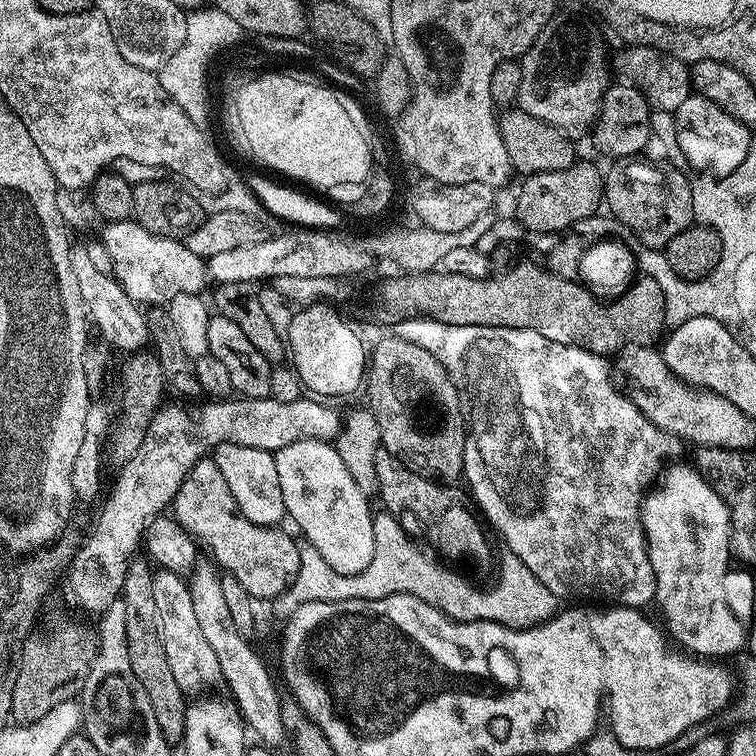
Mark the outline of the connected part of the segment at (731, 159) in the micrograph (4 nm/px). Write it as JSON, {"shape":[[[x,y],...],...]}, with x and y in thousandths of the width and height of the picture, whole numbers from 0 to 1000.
{"shape":[[[917,124],[894,143],[892,152],[897,190],[907,204],[911,224],[938,222],[942,226],[938,229],[948,235],[966,231],[981,218],[992,198],[996,176],[976,156],[960,151],[955,140],[947,140],[939,130]]]}

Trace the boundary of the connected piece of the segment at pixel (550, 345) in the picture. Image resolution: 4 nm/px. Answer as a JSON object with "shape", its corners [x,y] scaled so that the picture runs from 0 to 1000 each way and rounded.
{"shape":[[[565,421],[526,423],[521,433],[521,442],[526,447],[537,447],[537,452],[548,452],[548,458],[558,458],[558,463],[569,463],[569,468],[574,468],[574,474],[585,479],[590,495],[595,495],[601,511],[608,517],[608,526],[622,557],[614,578],[612,634],[619,635],[619,646],[626,656],[623,660],[627,667],[630,660],[628,671],[638,683],[640,676],[639,687],[646,687],[656,697],[657,706],[672,718],[671,729],[701,749],[701,759],[706,759],[706,765],[712,765],[712,770],[717,770],[717,775],[722,775],[722,780],[728,780],[738,791],[758,788],[762,792],[758,795],[762,796],[798,796],[804,802],[844,806],[851,806],[852,799],[861,800],[868,786],[868,766],[857,742],[852,697],[847,693],[847,664],[869,634],[870,620],[897,591],[897,583],[886,573],[861,561],[836,536],[824,517],[815,519],[804,500],[806,478],[765,458],[743,458],[743,452],[728,452],[728,447],[717,447],[717,442],[706,437],[664,431],[590,431],[590,426],[574,426]]]}

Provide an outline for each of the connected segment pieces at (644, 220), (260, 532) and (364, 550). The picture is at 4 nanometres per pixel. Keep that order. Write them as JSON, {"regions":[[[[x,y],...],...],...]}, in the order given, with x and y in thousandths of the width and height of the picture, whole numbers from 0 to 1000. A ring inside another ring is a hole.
{"regions":[[[[836,209],[829,214],[815,214],[810,224],[796,238],[796,265],[811,280],[813,290],[827,296],[848,316],[854,327],[877,329],[880,323],[886,320],[902,304],[917,300],[915,287],[915,246],[917,239],[905,234],[906,229],[901,224],[880,220],[877,216],[861,217],[853,209]]],[[[284,607],[263,608],[249,623],[231,659],[228,660],[225,677],[261,721],[269,729],[271,725],[272,729],[280,730],[279,739],[292,753],[296,750],[295,755],[312,766],[320,775],[320,780],[329,783],[340,795],[358,796],[389,770],[397,753],[397,720],[386,716],[378,705],[368,704],[370,701],[366,697],[337,693],[327,688],[315,675],[310,653],[304,653],[304,643],[299,643],[299,632],[294,632],[294,622],[288,622]]],[[[396,582],[373,590],[362,599],[368,616],[368,639],[373,642],[373,664],[380,687],[388,688],[397,697],[401,713],[426,733],[431,749],[454,762],[472,762],[489,749],[497,726],[497,694],[495,672],[487,668],[488,657],[474,648],[474,638],[463,632],[463,622],[452,611],[443,586],[431,582]]]]}

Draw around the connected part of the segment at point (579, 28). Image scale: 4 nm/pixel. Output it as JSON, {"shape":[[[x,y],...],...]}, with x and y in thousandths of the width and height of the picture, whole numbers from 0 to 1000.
{"shape":[[[731,21],[685,83],[690,93],[685,142],[690,147],[717,156],[753,183],[763,183],[787,165],[811,102],[804,91],[804,58],[786,28],[767,21]]]}

